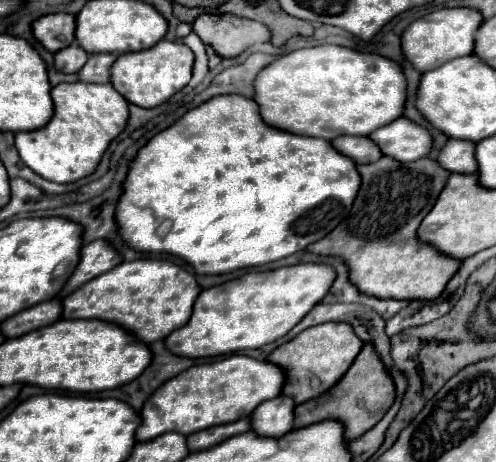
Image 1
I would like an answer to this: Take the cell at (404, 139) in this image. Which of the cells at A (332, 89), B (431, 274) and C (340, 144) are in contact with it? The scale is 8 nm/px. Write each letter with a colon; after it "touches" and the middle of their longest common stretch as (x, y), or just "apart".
A: touches (384, 125)
B: touches (403, 162)
C: touches (375, 145)

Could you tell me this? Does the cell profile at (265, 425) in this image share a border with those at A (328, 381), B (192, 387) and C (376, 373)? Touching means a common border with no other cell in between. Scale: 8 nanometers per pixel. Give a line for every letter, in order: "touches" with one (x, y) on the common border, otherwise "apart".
A: touches (289, 397)
B: touches (261, 403)
C: touches (293, 418)

